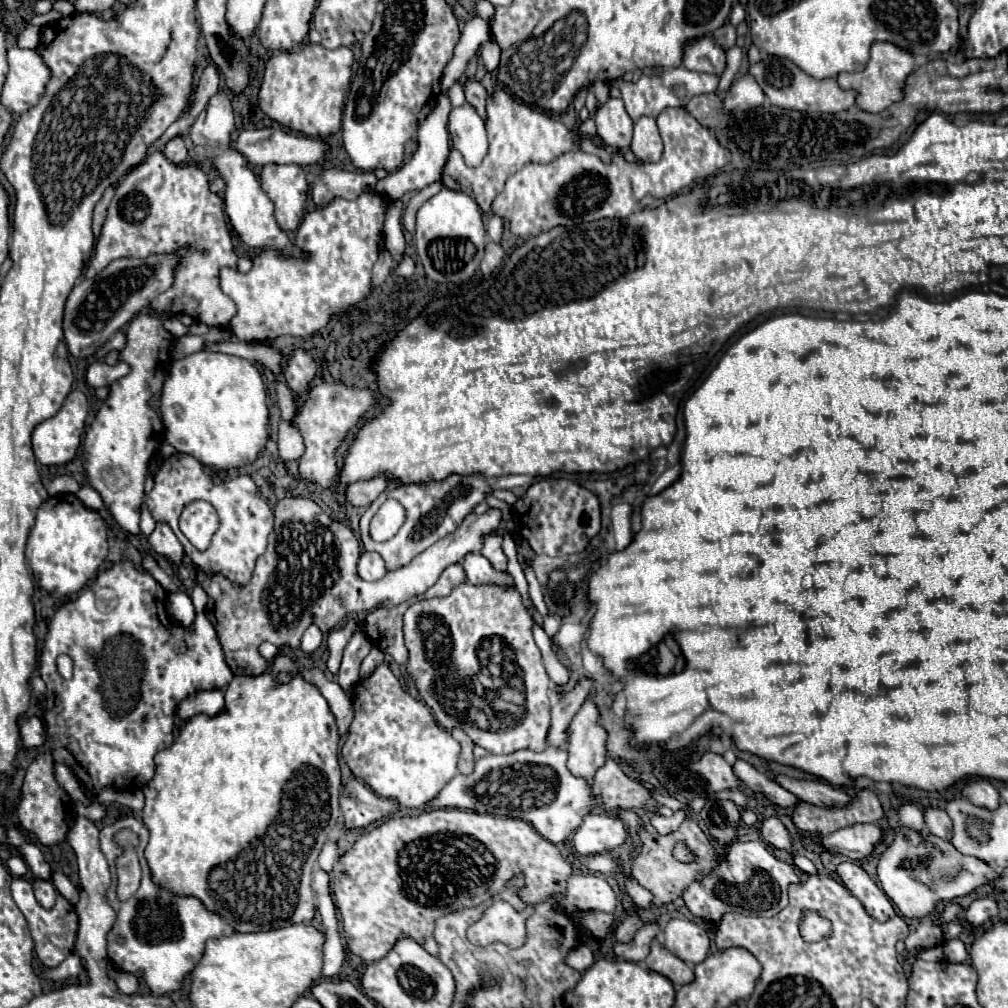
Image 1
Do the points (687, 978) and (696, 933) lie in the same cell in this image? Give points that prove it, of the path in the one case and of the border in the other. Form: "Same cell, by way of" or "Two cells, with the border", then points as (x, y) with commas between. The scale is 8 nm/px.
Two cells, with the border (662, 940), (662, 945), (665, 945), (669, 952), (684, 960), (688, 965), (693, 966)

